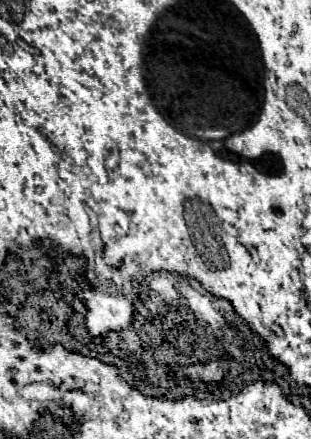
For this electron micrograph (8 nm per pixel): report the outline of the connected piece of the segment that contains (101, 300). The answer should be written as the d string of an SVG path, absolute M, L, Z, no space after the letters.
M79 289L77 298L86 305L86 329L98 343L110 331L130 329L136 319L136 297L126 295L108 295L107 292L84 291Z

